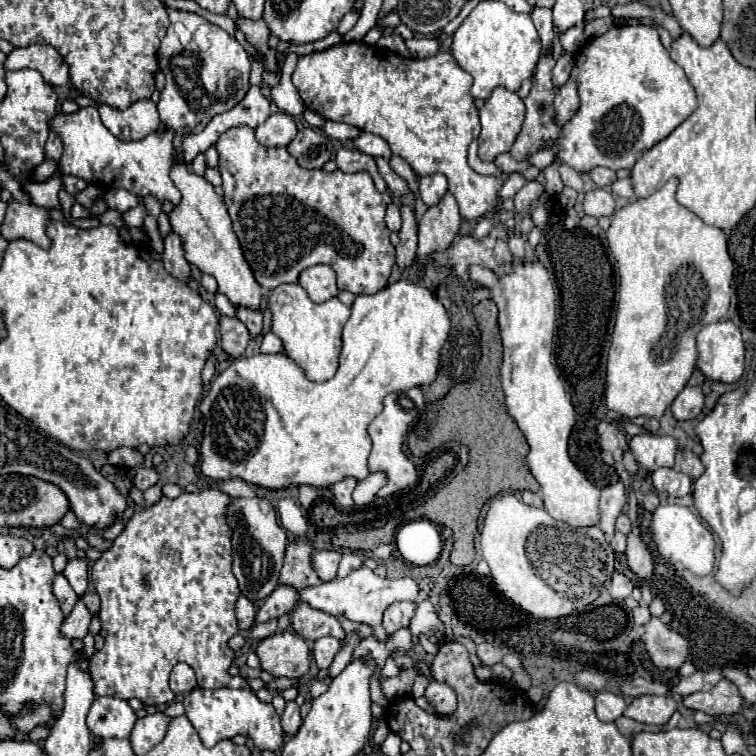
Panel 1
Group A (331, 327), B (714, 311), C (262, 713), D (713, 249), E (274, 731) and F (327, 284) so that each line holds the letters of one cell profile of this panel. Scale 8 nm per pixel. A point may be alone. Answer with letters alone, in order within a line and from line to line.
A
B D
C E
F

